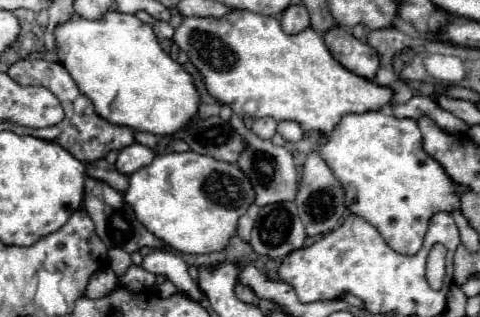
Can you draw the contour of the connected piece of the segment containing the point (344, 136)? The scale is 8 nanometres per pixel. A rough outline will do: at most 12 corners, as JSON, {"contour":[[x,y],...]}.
{"contour":[[345,114],[317,154],[347,208],[415,254],[459,208],[415,120]]}

